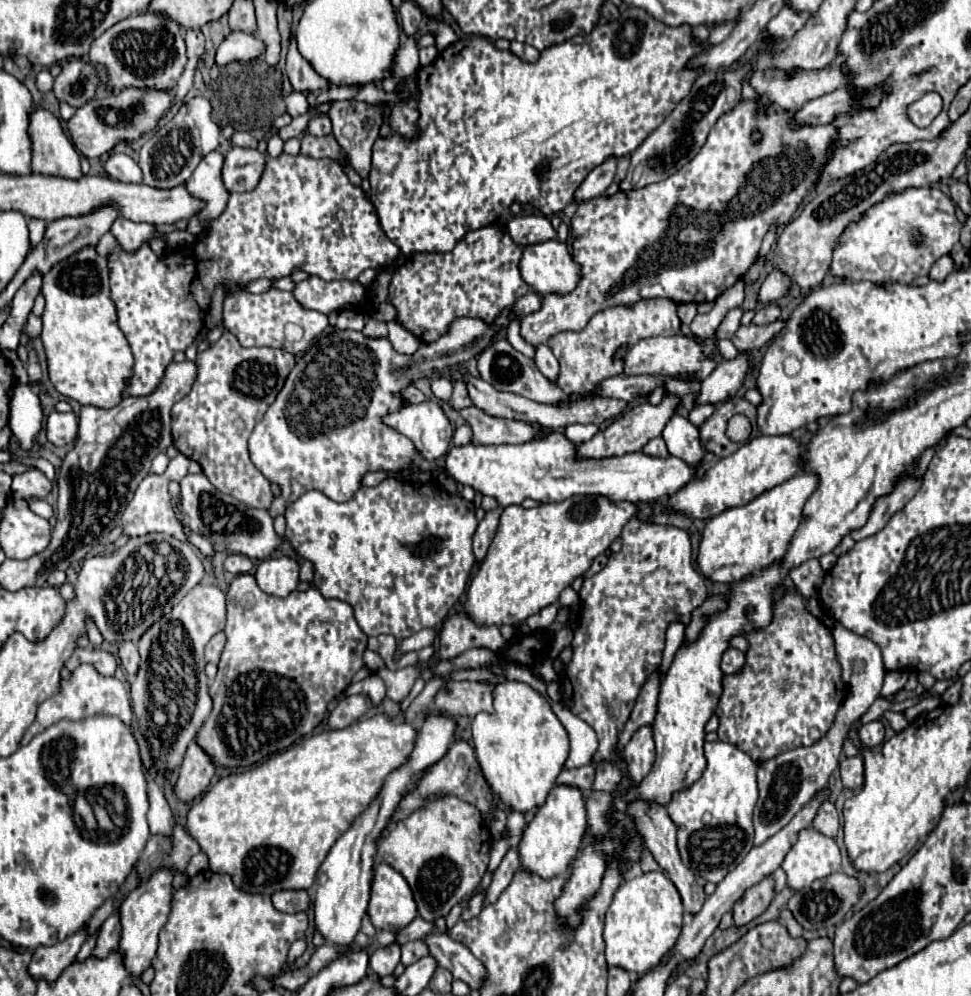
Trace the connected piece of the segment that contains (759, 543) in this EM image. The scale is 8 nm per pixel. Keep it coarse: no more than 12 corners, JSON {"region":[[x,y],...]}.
{"region":[[815,475],[709,519],[699,573],[733,583],[781,559]]}

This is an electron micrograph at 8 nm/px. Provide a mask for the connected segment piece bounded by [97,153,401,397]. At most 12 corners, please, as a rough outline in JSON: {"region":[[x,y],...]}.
{"region":[[283,153],[193,247],[129,255],[111,299],[161,385],[217,283],[355,281],[401,249],[337,161]]}

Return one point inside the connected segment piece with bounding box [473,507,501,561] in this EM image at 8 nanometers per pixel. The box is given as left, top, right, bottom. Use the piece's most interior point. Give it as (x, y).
(487, 527)

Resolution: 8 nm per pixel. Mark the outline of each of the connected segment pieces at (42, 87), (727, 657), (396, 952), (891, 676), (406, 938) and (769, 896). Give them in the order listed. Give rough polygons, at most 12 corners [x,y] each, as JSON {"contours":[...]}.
{"contours":[[[47,67],[37,73],[35,83],[41,93],[51,91],[53,77]],[[727,649],[721,661],[725,675],[741,673],[745,653]],[[399,945],[381,947],[371,955],[369,967],[377,975],[393,975]],[[905,671],[885,675],[881,695],[893,697],[905,687]],[[423,917],[411,921],[397,933],[397,943],[425,939],[435,923]],[[771,875],[733,905],[735,925],[747,925],[773,901]]]}

